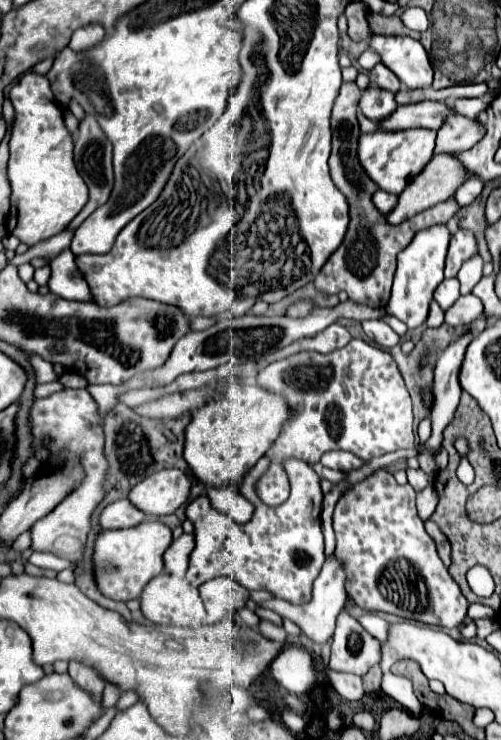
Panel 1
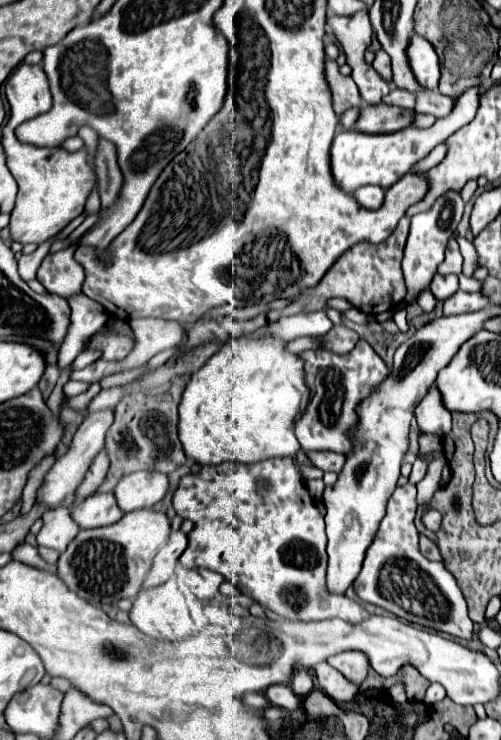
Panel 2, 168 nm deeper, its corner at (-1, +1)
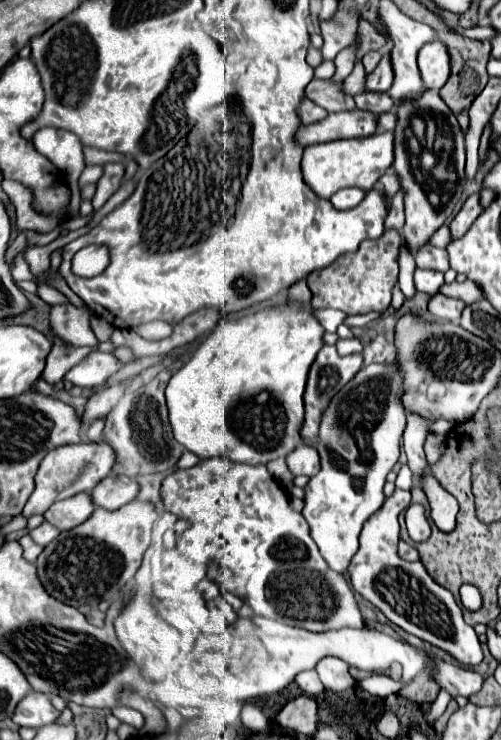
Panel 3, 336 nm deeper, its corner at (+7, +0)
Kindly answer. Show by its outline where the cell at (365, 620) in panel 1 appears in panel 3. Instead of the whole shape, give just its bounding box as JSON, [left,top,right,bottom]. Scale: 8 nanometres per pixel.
[162,458,364,632]

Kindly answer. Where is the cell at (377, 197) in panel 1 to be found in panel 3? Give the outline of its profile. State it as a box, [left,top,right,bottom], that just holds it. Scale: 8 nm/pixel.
[330,188,364,210]

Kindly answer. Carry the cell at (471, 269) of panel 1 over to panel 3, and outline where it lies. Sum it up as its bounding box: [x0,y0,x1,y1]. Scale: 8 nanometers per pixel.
[430,224,452,248]

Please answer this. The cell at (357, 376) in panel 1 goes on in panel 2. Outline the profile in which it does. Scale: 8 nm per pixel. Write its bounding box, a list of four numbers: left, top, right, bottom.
[296,339,390,455]

